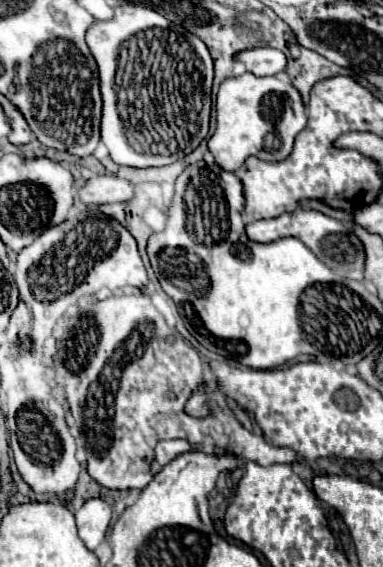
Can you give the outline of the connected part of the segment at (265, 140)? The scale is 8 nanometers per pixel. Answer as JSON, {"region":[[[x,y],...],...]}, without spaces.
{"region":[[[243,73],[241,77],[225,79],[219,87],[217,129],[211,135],[207,147],[213,153],[217,165],[225,171],[237,171],[237,167],[241,167],[241,163],[251,155],[263,161],[283,161],[289,157],[293,149],[293,141],[305,129],[305,125],[307,125],[307,115],[305,115],[301,95],[289,81],[281,81],[277,77],[257,77],[253,73]]]}

